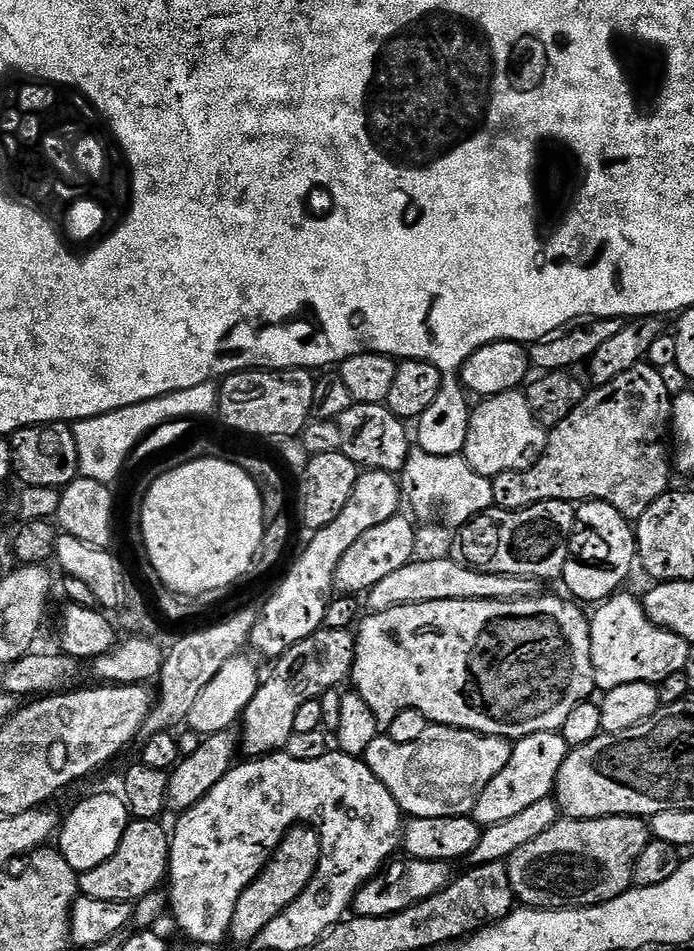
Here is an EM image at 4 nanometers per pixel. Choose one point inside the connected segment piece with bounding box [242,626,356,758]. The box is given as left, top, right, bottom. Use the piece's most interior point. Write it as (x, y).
(306, 670)

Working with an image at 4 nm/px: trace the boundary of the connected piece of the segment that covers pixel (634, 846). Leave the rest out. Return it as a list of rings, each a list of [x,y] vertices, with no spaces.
[[[603,816],[593,820],[557,820],[546,834],[538,834],[534,842],[526,842],[506,863],[513,897],[521,905],[541,910],[559,910],[569,906],[605,904],[633,887],[632,875],[638,854],[646,850],[650,839],[650,824],[639,816]]]

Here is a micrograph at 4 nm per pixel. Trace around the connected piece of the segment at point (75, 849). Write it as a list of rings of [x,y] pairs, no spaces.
[[[100,792],[97,796],[88,796],[69,810],[68,817],[63,817],[58,829],[60,853],[77,874],[94,870],[94,866],[102,866],[102,862],[118,850],[118,842],[122,842],[122,834],[126,834],[129,823],[130,813],[123,795]]]

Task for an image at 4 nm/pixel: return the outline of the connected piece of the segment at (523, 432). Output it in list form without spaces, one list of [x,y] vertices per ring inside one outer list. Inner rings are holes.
[[[523,391],[503,392],[497,396],[490,396],[479,401],[480,405],[471,409],[472,417],[466,434],[466,446],[462,453],[466,462],[478,474],[489,478],[501,476],[503,472],[524,472],[532,468],[540,461],[540,455],[544,453],[544,447],[548,441],[548,432],[534,418],[534,414],[528,405],[528,397]]]

